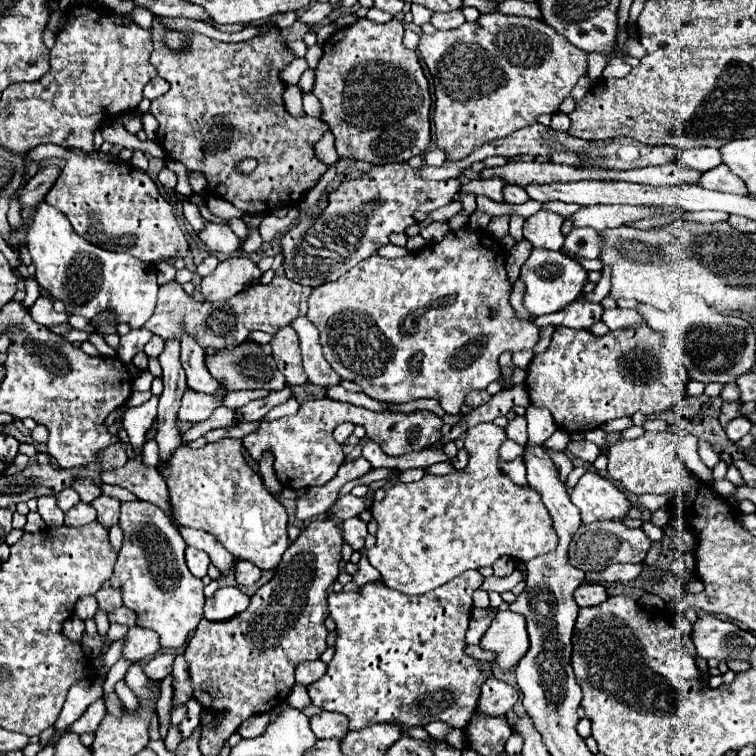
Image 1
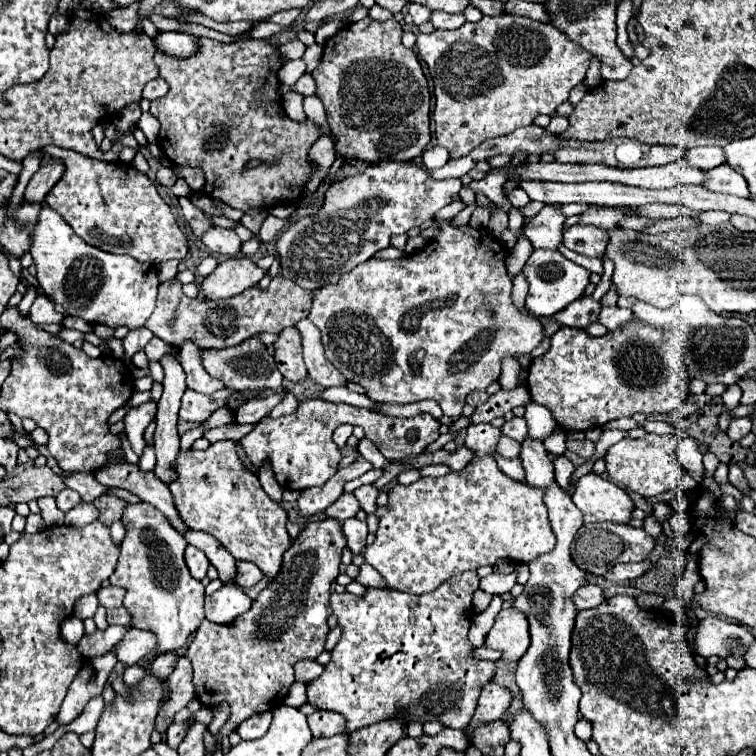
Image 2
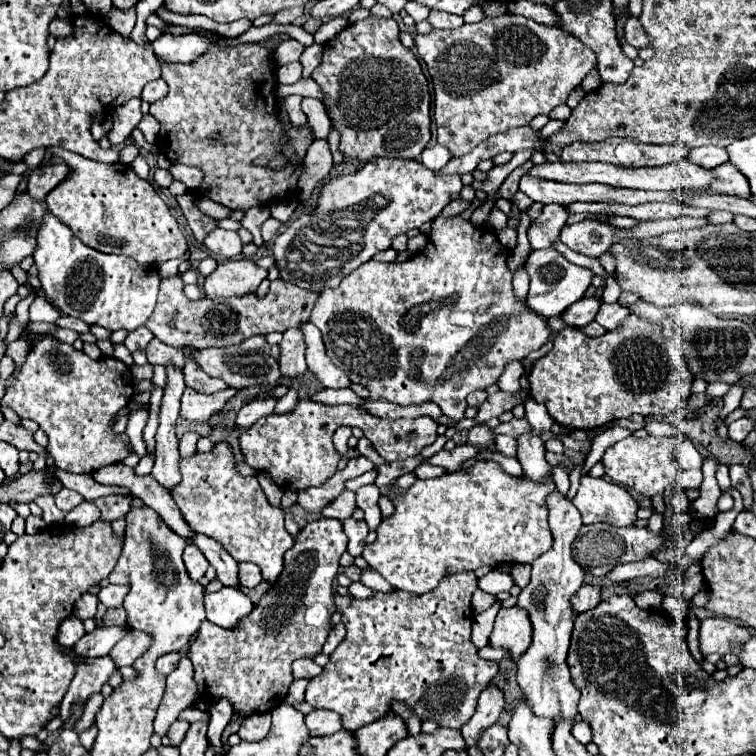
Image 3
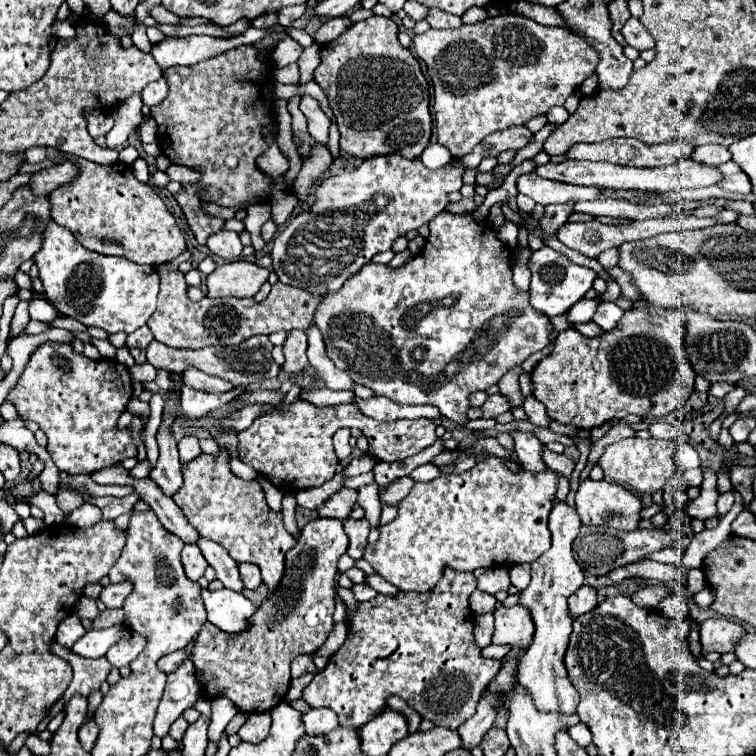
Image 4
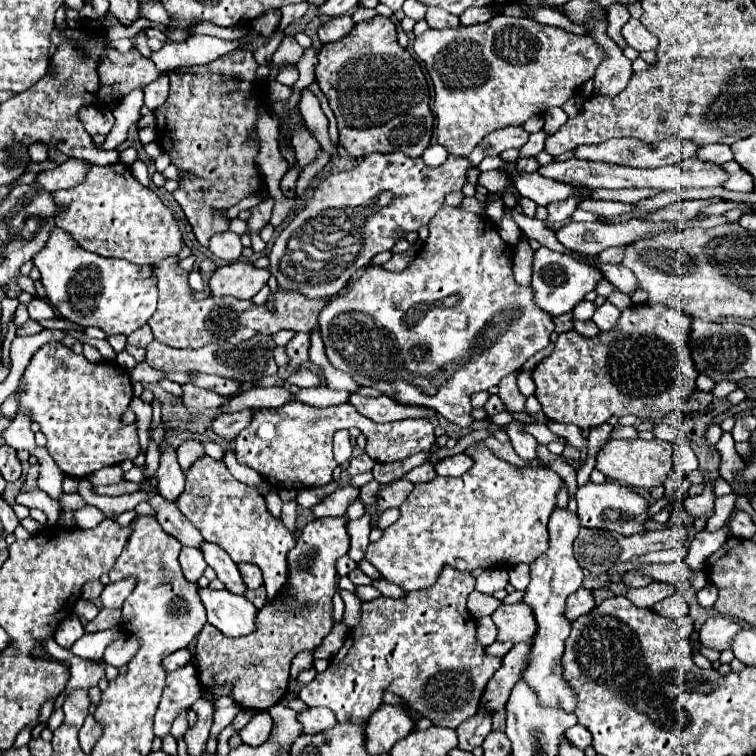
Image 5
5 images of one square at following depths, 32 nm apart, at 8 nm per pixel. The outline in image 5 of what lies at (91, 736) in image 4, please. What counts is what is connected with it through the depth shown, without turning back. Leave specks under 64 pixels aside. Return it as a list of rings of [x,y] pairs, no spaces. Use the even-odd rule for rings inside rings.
[[[88,716],[86,722],[84,722],[84,726],[80,728],[80,746],[82,746],[82,750],[86,754],[92,752],[92,748],[98,742],[98,738],[102,736],[102,732],[104,732],[104,726],[100,722],[96,722],[92,716]]]

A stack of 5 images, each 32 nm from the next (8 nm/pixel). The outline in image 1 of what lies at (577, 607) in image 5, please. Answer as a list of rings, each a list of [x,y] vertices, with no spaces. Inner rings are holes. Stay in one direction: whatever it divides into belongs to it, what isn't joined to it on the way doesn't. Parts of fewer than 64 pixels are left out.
[[[582,584],[576,592],[574,592],[574,600],[580,608],[590,608],[590,606],[598,606],[600,602],[604,602],[608,598],[606,588],[602,584]]]

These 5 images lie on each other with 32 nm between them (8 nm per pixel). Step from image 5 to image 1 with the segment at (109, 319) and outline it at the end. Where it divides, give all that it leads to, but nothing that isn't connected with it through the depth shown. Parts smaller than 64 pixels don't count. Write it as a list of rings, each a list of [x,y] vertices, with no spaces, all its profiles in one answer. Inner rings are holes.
[[[48,202],[38,204],[28,230],[28,250],[36,266],[36,282],[48,290],[54,300],[60,300],[68,314],[80,314],[92,320],[100,312],[112,312],[116,314],[116,324],[126,322],[130,328],[144,326],[152,316],[158,294],[154,266],[86,242],[74,232],[66,216]]]

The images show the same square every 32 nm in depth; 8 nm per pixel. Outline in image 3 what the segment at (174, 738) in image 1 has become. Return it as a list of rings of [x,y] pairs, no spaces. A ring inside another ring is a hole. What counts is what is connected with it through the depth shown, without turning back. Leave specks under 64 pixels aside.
[[[176,720],[170,730],[168,730],[168,738],[172,740],[172,746],[178,746],[182,742],[182,738],[186,736],[186,730],[188,730],[188,722],[186,720]]]

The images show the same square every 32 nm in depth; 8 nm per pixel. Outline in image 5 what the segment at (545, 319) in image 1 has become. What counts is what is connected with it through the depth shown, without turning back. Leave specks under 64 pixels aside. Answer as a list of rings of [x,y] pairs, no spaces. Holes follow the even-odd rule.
[[[582,300],[582,302],[572,310],[572,314],[574,314],[574,320],[590,320],[592,314],[594,314],[594,310],[596,310],[594,302]]]

